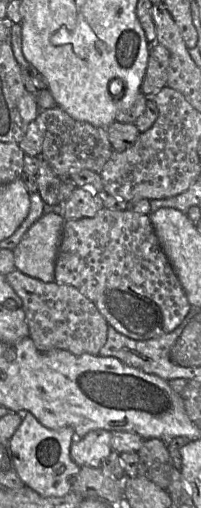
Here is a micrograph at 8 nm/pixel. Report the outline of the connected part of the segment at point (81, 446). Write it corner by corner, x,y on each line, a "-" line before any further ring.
93,430
82,438
76,438
70,448
71,459
79,467
101,467
102,461
112,452
112,432
107,430

